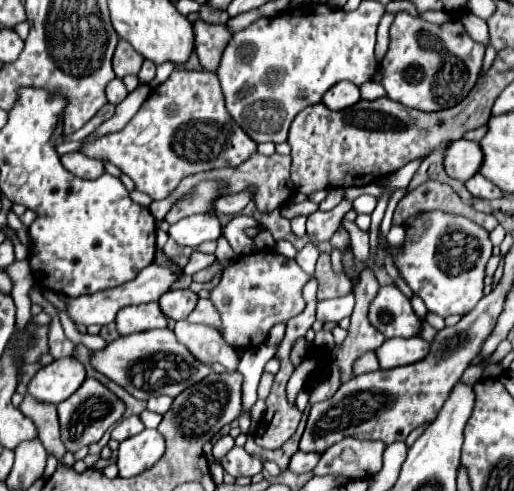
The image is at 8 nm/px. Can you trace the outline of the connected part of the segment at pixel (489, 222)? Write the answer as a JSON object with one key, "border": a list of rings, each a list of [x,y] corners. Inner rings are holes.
{"border":[[[434,180],[420,184],[416,190],[408,192],[398,202],[398,206],[394,210],[394,222],[404,224],[408,216],[420,214],[426,210],[436,210],[436,208],[440,208],[444,212],[454,212],[454,214],[462,214],[466,218],[472,218],[474,222],[480,222],[480,226],[488,228],[490,232],[498,226],[498,220],[492,214],[482,214],[482,212],[474,210],[472,206],[464,204],[450,186],[434,182]]]}

